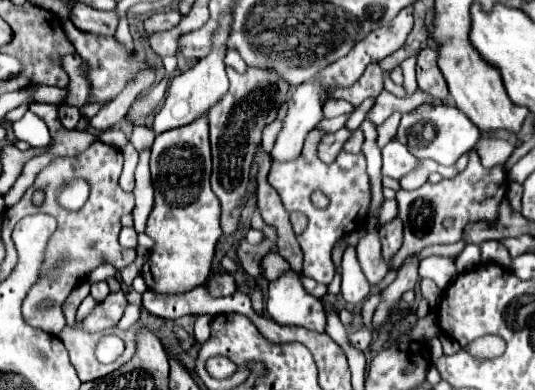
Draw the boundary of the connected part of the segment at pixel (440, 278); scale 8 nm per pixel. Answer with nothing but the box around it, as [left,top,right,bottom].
[418,256,458,290]

